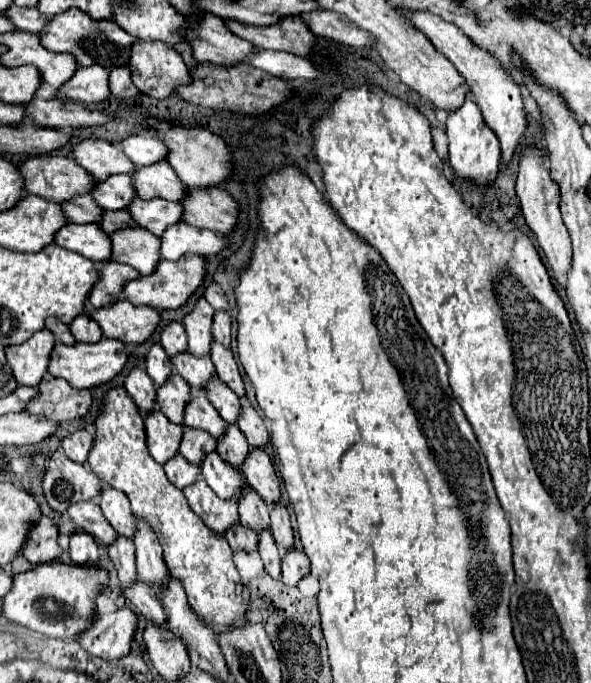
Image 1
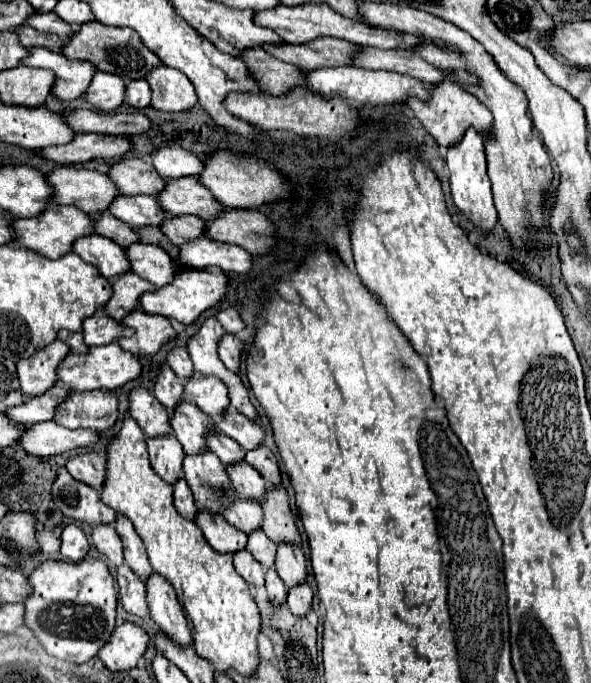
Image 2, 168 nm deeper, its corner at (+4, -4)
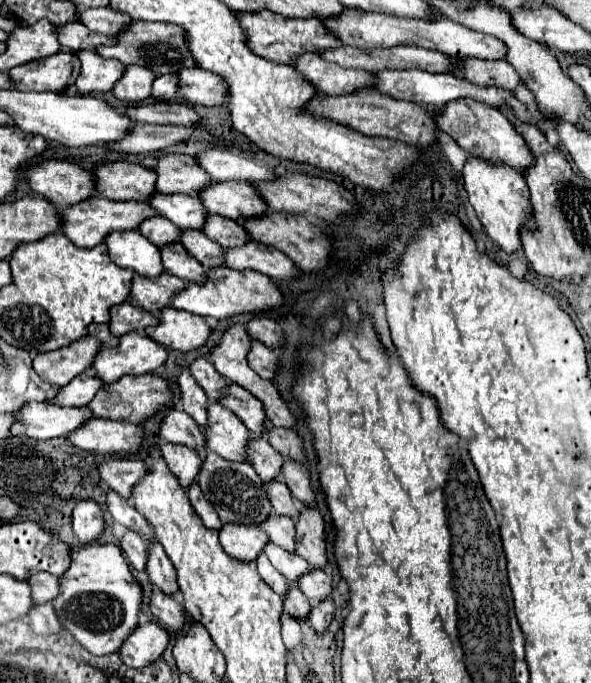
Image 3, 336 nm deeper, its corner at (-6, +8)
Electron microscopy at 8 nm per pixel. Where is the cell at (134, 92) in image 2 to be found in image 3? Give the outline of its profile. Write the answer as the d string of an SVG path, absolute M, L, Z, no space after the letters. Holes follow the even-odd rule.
M165 74L157 76L153 82L153 96L157 100L173 100L177 96L177 74Z

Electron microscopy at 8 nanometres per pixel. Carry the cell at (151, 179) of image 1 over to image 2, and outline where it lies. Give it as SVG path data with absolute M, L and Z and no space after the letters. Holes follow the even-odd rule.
M183 176L177 180L165 182L165 188L157 194L157 202L171 216L195 214L195 216L205 218L207 214L205 220L213 220L217 212L223 208L213 198L213 194L197 182L195 176ZM201 198L207 204L207 212L201 212Z

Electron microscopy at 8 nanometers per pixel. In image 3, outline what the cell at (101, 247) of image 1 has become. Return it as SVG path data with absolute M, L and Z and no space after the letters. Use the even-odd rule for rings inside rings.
M137 230L111 232L105 244L109 246L111 260L121 268L131 268L147 278L161 276L165 270L161 262L161 250Z

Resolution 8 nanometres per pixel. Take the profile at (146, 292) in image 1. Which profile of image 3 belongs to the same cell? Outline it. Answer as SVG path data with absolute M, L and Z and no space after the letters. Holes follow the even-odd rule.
M227 266L215 268L215 270L211 270L211 276L203 286L189 282L185 290L175 294L173 306L177 310L185 310L185 312L191 312L197 316L211 316L217 320L225 320L225 318L231 318L237 314L259 314L259 312L277 310L283 306L283 296L279 292L277 284L271 278L267 278L265 274L245 270L245 272L239 272L239 280L235 280L235 276L237 276L237 272Z

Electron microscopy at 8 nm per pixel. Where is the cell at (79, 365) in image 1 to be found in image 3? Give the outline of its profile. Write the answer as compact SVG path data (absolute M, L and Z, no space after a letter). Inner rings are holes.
M129 332L121 336L121 344L115 348L101 348L93 368L97 376L111 384L127 374L149 374L163 366L167 360L167 348L155 344L143 332Z

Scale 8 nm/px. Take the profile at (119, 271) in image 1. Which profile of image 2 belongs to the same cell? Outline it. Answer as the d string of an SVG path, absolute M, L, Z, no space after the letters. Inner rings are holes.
M125 272L113 282L113 296L105 304L105 312L113 320L121 322L127 316L127 312L131 312L133 308L139 306L139 296L149 290L155 290L155 286L149 284L147 280L139 278L133 272Z

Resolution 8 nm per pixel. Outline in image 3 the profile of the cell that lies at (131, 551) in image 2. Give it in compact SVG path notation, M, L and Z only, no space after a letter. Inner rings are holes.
M149 542L149 560L147 560L147 574L151 582L163 592L163 594L177 594L177 572L167 558L165 550L161 548L159 542Z

